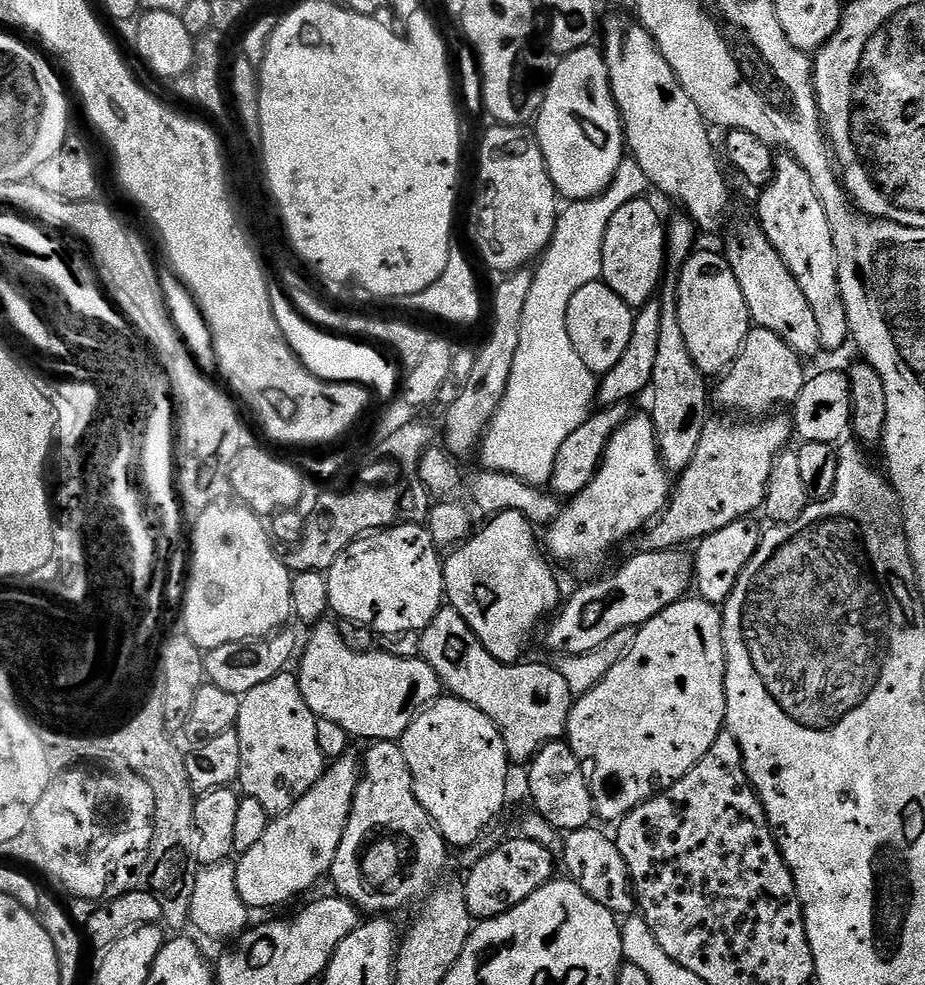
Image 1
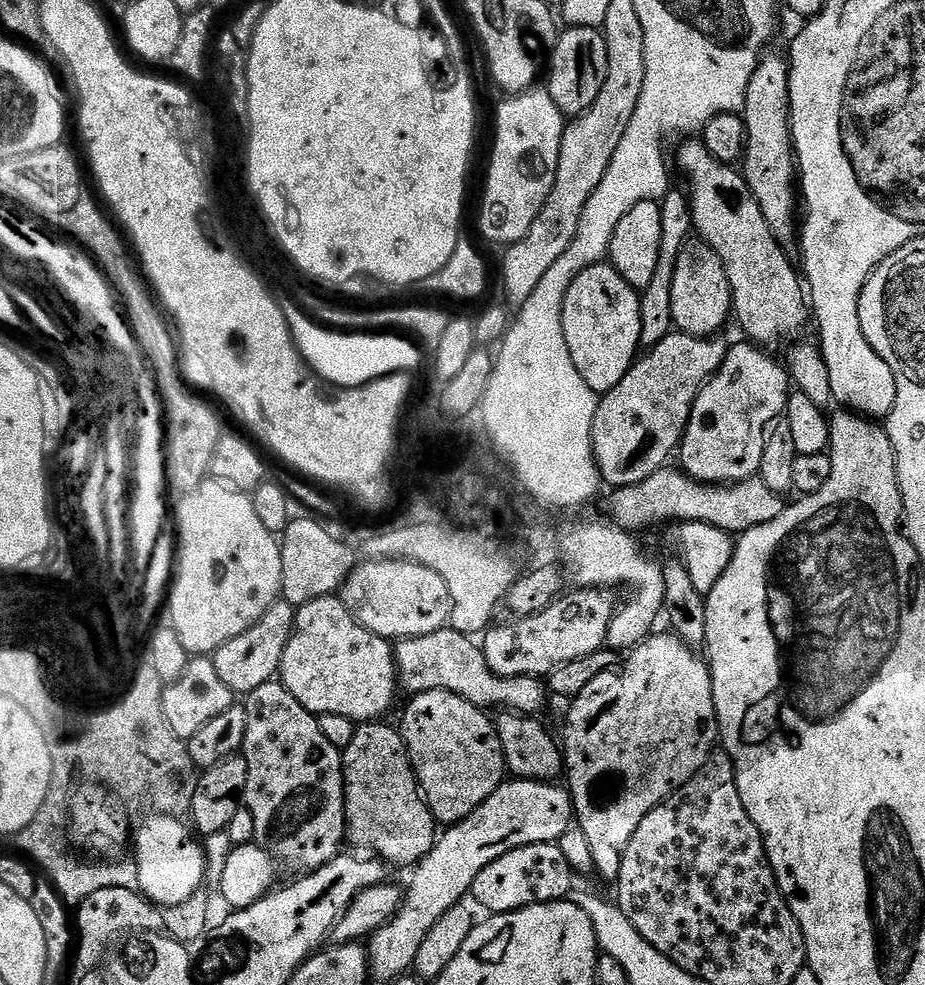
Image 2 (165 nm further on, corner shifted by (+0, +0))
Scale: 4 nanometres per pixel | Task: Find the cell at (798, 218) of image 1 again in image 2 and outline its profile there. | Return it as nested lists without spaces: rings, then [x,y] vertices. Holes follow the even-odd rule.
[[[765,51],[761,56],[754,74],[750,74],[750,86],[746,86],[746,102],[742,109],[746,126],[742,175],[744,181],[750,186],[750,194],[754,194],[758,206],[762,206],[762,218],[766,218],[766,226],[770,226],[770,234],[774,234],[774,238],[783,248],[792,250],[798,244],[798,169],[796,149],[792,147],[789,61],[785,57],[783,60],[778,53],[772,51]]]

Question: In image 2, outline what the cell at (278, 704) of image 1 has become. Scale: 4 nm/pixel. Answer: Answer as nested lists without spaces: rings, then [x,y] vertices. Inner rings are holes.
[[[279,679],[258,686],[258,690],[247,693],[246,700],[248,717],[242,755],[248,773],[242,804],[254,814],[255,843],[266,849],[283,871],[285,868],[288,872],[298,872],[294,874],[309,874],[341,855],[340,847],[346,844],[348,824],[341,749],[330,746],[322,734],[319,719],[306,711]]]

